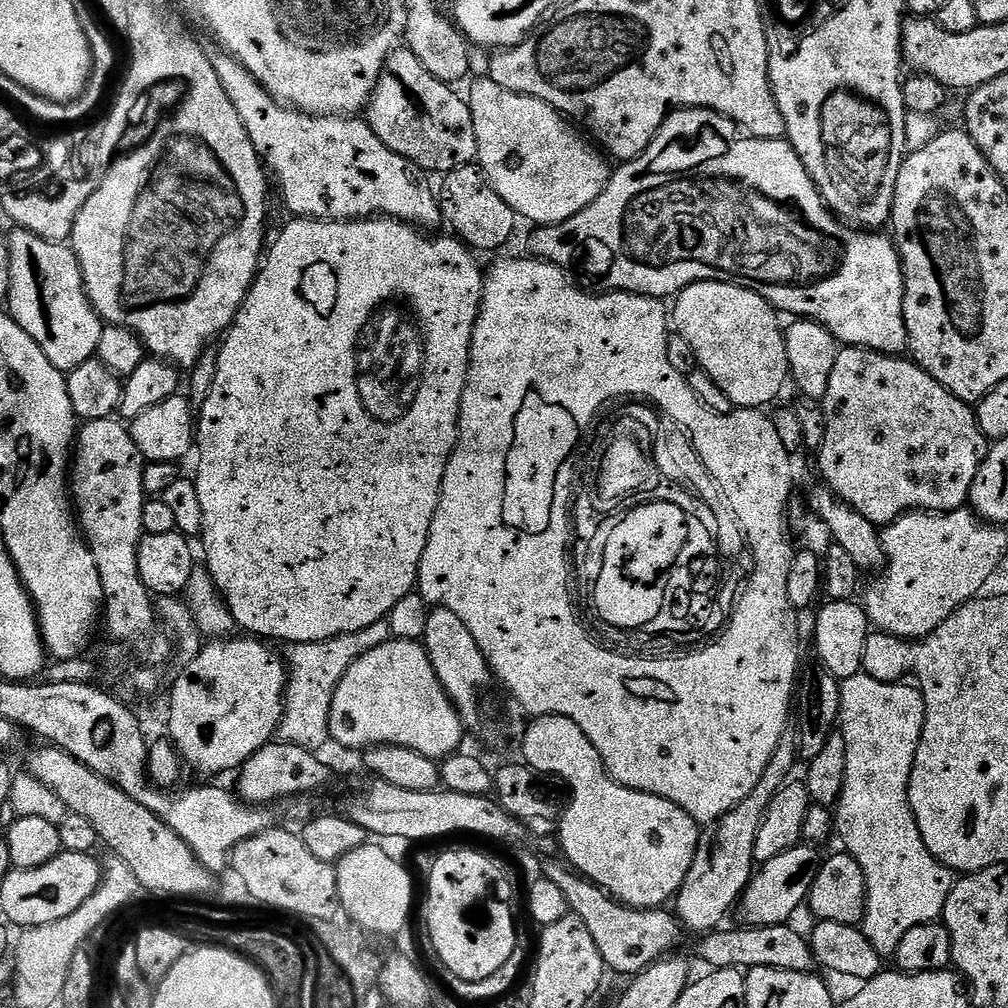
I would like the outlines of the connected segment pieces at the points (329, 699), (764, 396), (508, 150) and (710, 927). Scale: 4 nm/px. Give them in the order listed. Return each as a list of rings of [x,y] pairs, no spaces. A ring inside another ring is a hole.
[[[379,620],[374,622],[374,626],[366,626],[366,630],[335,636],[326,642],[291,645],[286,652],[288,687],[284,690],[284,713],[280,718],[279,739],[283,743],[309,750],[320,750],[324,743],[329,743],[330,706],[334,702],[334,690],[338,690],[338,682],[342,682],[346,670],[350,670],[350,666],[362,658],[362,654],[391,639],[393,635],[387,620]]]
[[[701,280],[689,288],[683,288],[675,297],[673,308],[670,308],[670,320],[674,325],[675,335],[686,338],[694,350],[697,365],[718,386],[722,386],[722,394],[730,398],[736,408],[764,408],[772,400],[780,396],[780,391],[790,380],[788,359],[786,358],[785,329],[780,328],[781,317],[777,309],[772,307],[762,294],[754,294],[754,290],[743,288],[737,284],[723,284],[720,280]]]
[[[487,78],[474,80],[471,81],[470,103],[478,167],[490,186],[498,190],[498,198],[513,208],[521,221],[533,220],[536,226],[565,224],[574,218],[574,214],[586,210],[586,206],[590,206],[590,202],[594,202],[608,184],[609,161],[554,106],[533,96],[506,90],[498,86],[498,82]]]
[[[786,730],[774,750],[770,754],[770,762],[766,762],[766,770],[762,770],[762,778],[758,778],[758,786],[734,806],[722,818],[713,824],[703,825],[700,841],[694,854],[694,862],[690,862],[690,870],[682,882],[680,891],[674,897],[675,915],[679,923],[684,924],[692,932],[707,934],[715,932],[721,927],[724,915],[737,907],[738,901],[744,894],[744,889],[752,881],[754,861],[752,851],[754,842],[758,838],[760,823],[764,811],[770,806],[774,794],[782,790],[789,783],[792,771],[798,765],[798,749],[796,747],[796,733]]]

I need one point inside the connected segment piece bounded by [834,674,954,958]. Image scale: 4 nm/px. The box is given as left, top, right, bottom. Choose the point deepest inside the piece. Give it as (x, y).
(882, 721)

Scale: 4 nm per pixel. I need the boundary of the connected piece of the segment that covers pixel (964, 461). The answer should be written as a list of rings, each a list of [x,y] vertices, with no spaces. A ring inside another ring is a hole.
[[[841,347],[834,358],[834,370],[830,374],[830,386],[824,395],[822,407],[826,434],[818,450],[818,456],[820,456],[820,472],[824,475],[823,483],[834,495],[840,497],[858,514],[862,514],[862,518],[866,518],[871,524],[887,526],[903,516],[905,512],[953,512],[955,508],[962,508],[968,504],[974,474],[978,474],[980,464],[988,453],[990,441],[984,437],[982,430],[976,424],[975,411],[953,392],[942,387],[937,380],[930,378],[930,374],[926,374],[926,370],[922,370],[911,359],[903,355],[885,356],[884,353],[875,352],[869,348]]]

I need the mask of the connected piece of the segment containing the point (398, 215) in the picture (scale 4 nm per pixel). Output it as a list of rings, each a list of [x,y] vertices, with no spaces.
[[[218,54],[212,56],[212,65],[214,74],[218,74],[218,82],[222,82],[222,90],[226,90],[226,98],[230,98],[230,106],[238,110],[242,118],[242,126],[246,126],[246,134],[250,134],[250,142],[254,142],[257,150],[262,150],[262,160],[272,172],[276,172],[276,180],[280,183],[280,196],[284,199],[286,207],[292,211],[291,215],[305,220],[366,220],[369,218],[387,218],[389,220],[400,220],[403,224],[413,225],[421,230],[436,230],[441,227],[442,217],[440,214],[440,201],[438,199],[437,189],[432,189],[429,173],[420,168],[414,162],[402,158],[402,154],[394,154],[382,138],[374,134],[372,127],[360,118],[345,118],[342,116],[311,116],[309,112],[299,111],[289,105],[281,104],[269,92],[257,82],[250,70],[242,66],[233,56],[227,54]]]

